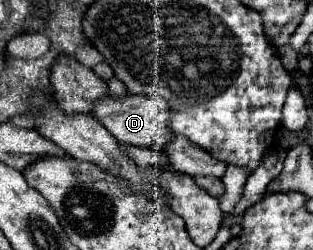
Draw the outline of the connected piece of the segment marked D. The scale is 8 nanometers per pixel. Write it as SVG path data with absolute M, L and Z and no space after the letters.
M126 96L126 98L104 98L104 102L96 102L96 110L92 116L120 142L132 144L140 148L154 148L160 150L170 138L168 130L168 104L164 98L146 98L146 96Z

